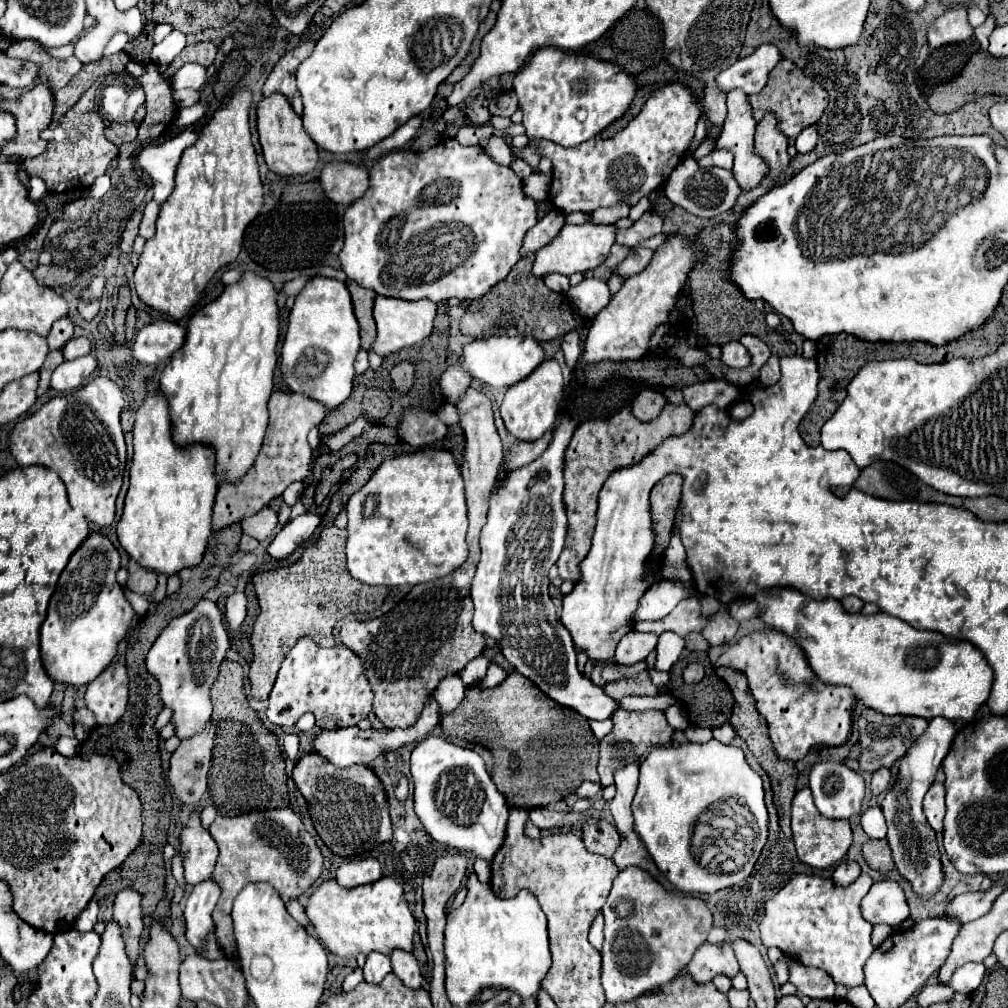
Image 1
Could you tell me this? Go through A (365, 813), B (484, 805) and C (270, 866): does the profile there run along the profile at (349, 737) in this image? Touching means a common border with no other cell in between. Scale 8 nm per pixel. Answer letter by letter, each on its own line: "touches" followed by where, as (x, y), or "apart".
A: touches (336, 765)
B: touches (425, 738)
C: apart

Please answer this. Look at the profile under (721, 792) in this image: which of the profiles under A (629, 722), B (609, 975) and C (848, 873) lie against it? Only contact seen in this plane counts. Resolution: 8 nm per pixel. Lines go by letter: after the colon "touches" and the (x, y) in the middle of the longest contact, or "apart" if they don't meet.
A: touches (654, 747)
B: touches (687, 894)
C: apart

